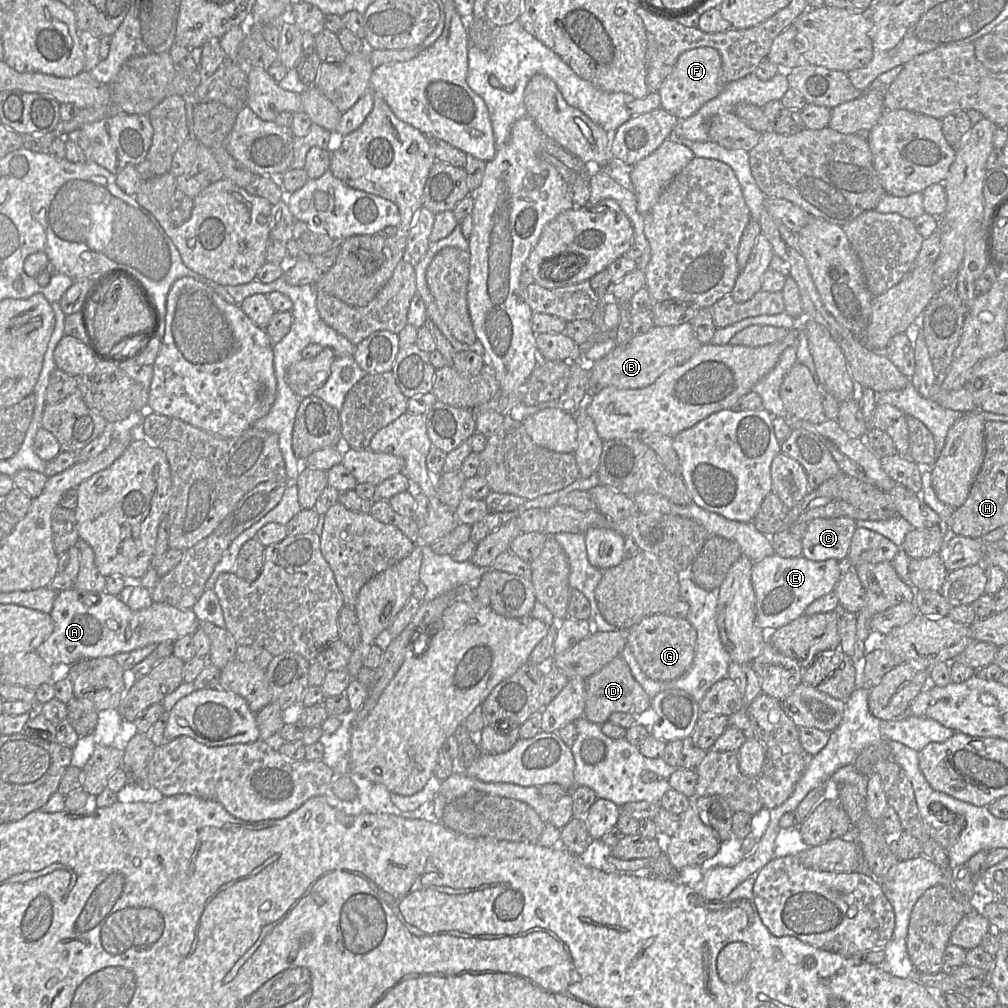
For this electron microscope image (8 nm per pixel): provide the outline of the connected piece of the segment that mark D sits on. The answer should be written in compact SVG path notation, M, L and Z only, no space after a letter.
M617 656L599 671L586 678L584 717L602 725L613 712L640 715L651 706L651 699L633 677L622 656Z

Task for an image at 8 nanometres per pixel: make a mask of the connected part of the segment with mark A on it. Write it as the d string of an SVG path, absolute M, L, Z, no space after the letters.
M74 588L58 592L49 614L54 621L54 630L35 651L57 667L69 667L83 659L113 657L165 640L175 641L185 635L192 635L200 626L192 609L178 609L153 602L149 607L132 610L117 596L106 591L98 592L91 600L85 600Z

